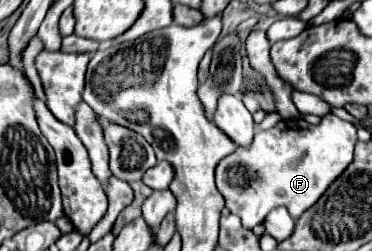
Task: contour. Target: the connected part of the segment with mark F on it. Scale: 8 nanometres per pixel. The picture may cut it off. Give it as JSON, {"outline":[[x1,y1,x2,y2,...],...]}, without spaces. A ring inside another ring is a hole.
{"outline":[[324,115,318,125,308,125,302,119,282,119,270,131,258,131,250,149,238,147,232,155,222,159,216,167,216,187,226,199,226,207,242,219,242,225,254,229,258,223,266,219,266,215,276,207,286,207,292,219,296,221,306,209,310,209,322,193,332,185,338,175,344,173,348,163,354,159,354,145,356,145,356,129,352,123,338,119,336,115]]}

